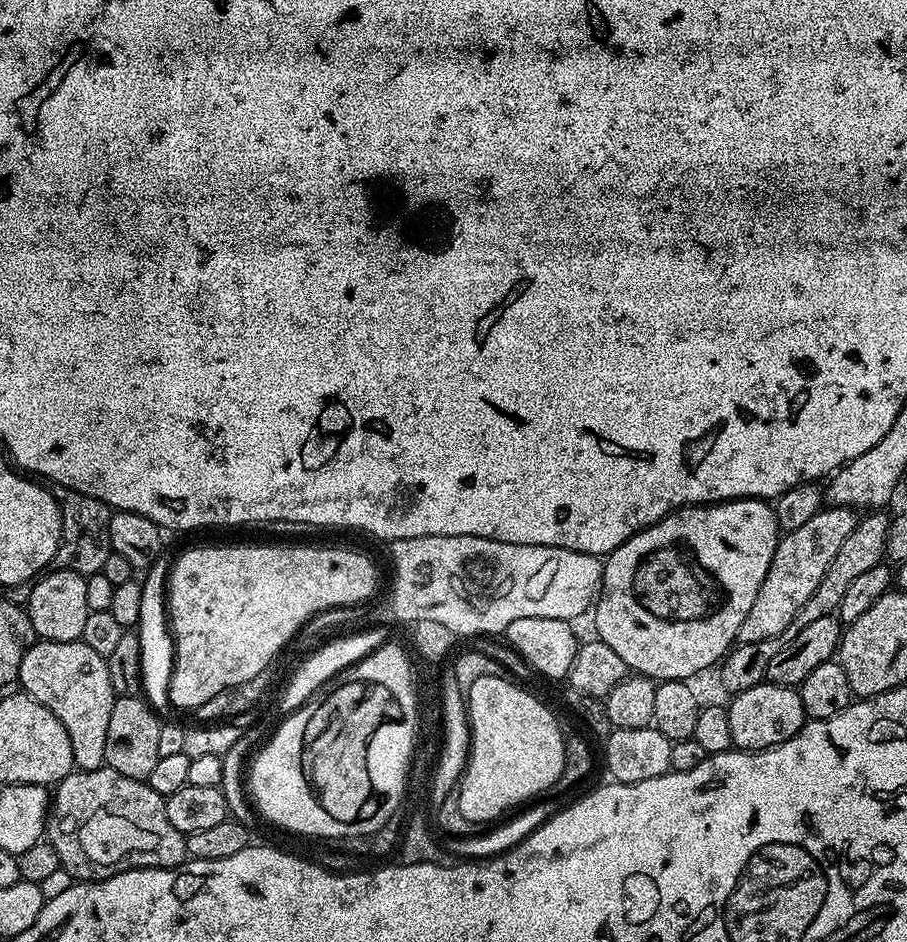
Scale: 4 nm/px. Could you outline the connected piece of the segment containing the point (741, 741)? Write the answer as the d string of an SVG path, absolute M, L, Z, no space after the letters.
M765 682L745 692L737 692L727 705L730 718L730 738L741 752L765 752L794 738L806 723L804 707L795 687Z

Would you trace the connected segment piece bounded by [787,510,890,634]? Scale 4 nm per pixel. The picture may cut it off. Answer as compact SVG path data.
M880 510L871 511L868 516L857 523L856 528L846 538L846 542L838 549L838 554L834 555L834 560L830 562L829 569L826 570L825 576L818 583L818 588L814 590L813 596L802 606L800 613L790 622L787 631L795 634L806 630L806 626L810 626L810 622L816 621L818 618L826 618L833 615L839 609L842 598L846 598L846 590L850 590L850 586L854 586L856 579L862 574L866 574L866 570L874 570L874 566L878 566L886 556L886 532L888 530L889 517Z

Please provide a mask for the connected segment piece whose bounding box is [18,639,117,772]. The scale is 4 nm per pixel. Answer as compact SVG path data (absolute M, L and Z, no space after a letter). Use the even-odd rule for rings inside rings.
M83 640L33 643L20 663L18 684L23 691L46 706L66 726L70 734L74 765L79 771L93 772L105 767L106 726L110 726L110 710L114 710L117 694L110 682L108 661L94 654Z

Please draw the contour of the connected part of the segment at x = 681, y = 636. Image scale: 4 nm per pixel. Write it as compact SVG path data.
M745 498L743 500L726 500L718 504L677 508L669 516L663 516L656 524L643 528L641 532L634 534L626 542L622 542L622 546L618 546L613 552L608 553L603 561L602 587L594 604L595 635L602 642L606 642L606 646L610 646L610 650L614 650L614 654L618 654L618 658L622 658L622 662L626 662L626 666L633 673L649 677L657 682L691 681L693 679L691 676L706 671L711 664L719 665L733 645L737 643L739 627L742 626L743 619L749 613L754 600L758 598L759 588L763 584L763 579L766 578L767 570L770 569L776 544L779 543L781 537L780 523L776 520L776 509L766 500Z

